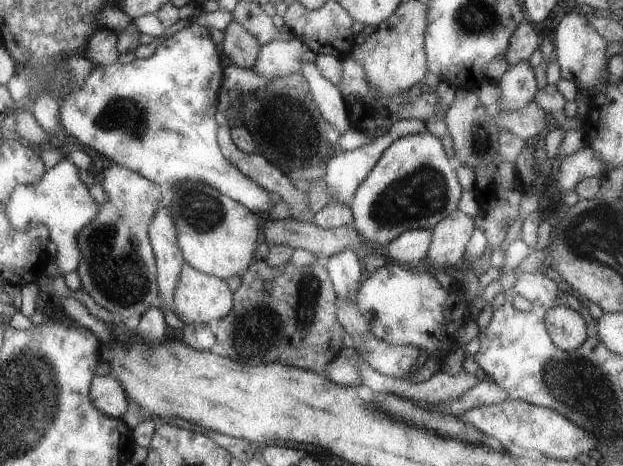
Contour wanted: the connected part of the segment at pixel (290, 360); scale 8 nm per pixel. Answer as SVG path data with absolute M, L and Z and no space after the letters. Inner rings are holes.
M255 260L239 279L239 286L232 293L231 310L213 327L201 324L185 325L179 332L183 346L189 346L191 350L209 350L215 342L211 352L225 356L239 364L245 364L247 360L249 360L247 366L259 364L259 362L274 362L275 364L293 365L326 377L324 366L339 354L340 349L348 340L344 328L336 319L334 304L336 294L329 280L325 262L317 260L304 267L285 263L272 268L265 261Z

